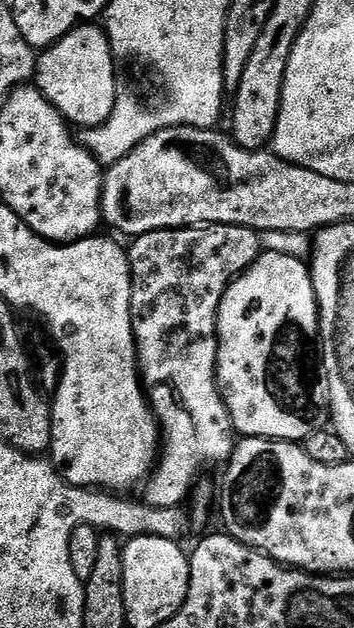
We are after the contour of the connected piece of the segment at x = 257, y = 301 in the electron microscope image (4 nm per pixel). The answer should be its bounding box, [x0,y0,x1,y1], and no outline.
[215,251,329,444]

